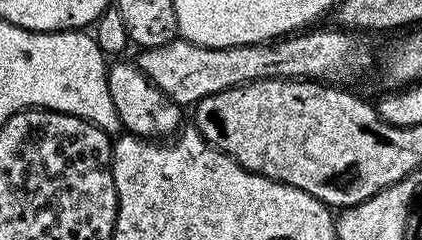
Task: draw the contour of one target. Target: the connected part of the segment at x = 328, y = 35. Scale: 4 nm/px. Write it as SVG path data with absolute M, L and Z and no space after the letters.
M311 28L306 32L295 32L290 36L284 36L278 40L272 40L269 42L260 42L254 46L230 46L229 48L209 48L208 46L202 46L201 44L193 44L188 42L186 38L179 36L175 41L169 44L161 44L157 48L149 48L148 50L140 49L138 51L139 58L137 57L137 65L140 72L150 80L150 82L157 88L161 88L161 92L165 92L165 96L169 96L175 102L178 102L180 107L191 108L201 100L205 100L206 97L213 96L217 92L225 92L229 88L234 86L246 86L248 82L259 82L262 78L289 78L292 80L318 80L324 84L345 84L347 80L359 76L362 74L365 66L371 60L371 42L370 37L364 36L359 32L352 32L350 30L344 30L342 28L330 28L331 30L315 30L319 28Z

